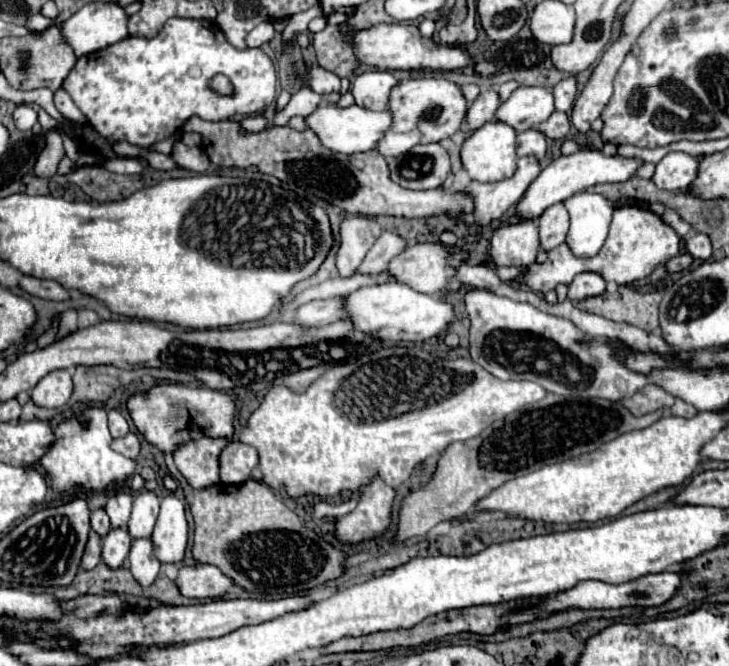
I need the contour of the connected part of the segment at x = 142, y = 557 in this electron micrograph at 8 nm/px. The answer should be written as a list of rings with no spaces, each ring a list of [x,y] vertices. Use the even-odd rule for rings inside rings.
[[[137,538],[133,540],[131,552],[129,552],[129,564],[131,574],[141,586],[151,586],[153,580],[159,574],[161,562],[153,556],[153,542],[151,538]]]

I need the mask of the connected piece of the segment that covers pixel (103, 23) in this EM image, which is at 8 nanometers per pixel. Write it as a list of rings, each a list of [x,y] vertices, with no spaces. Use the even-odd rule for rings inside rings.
[[[89,2],[61,24],[61,32],[79,58],[123,40],[129,34],[127,24],[129,16],[119,4]]]

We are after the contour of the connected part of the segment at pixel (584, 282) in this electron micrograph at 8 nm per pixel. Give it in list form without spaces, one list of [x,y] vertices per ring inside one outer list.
[[[581,272],[569,284],[569,298],[571,300],[583,300],[583,298],[589,298],[589,296],[603,294],[605,286],[607,286],[607,282],[603,280],[601,274]]]

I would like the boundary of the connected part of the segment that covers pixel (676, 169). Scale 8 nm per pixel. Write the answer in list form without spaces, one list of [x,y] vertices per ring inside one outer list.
[[[669,152],[655,170],[653,182],[657,188],[679,192],[687,190],[691,182],[697,178],[699,158],[685,152]]]

